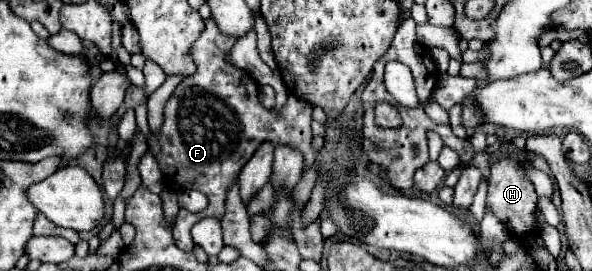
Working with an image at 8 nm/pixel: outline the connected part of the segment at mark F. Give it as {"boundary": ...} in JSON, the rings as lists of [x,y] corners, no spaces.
{"boundary":[[[213,19],[205,21],[201,37],[191,47],[189,55],[197,65],[197,75],[183,79],[169,101],[165,103],[165,123],[159,135],[149,135],[149,147],[155,153],[161,171],[181,183],[189,185],[209,197],[209,205],[201,213],[191,213],[180,209],[177,223],[173,227],[173,237],[177,247],[191,251],[191,227],[203,217],[221,217],[225,211],[225,195],[229,183],[235,181],[241,167],[251,159],[253,151],[265,139],[273,143],[287,143],[303,151],[305,165],[317,161],[317,153],[311,145],[311,111],[313,107],[291,95],[283,105],[283,115],[269,111],[259,101],[259,85],[255,79],[229,63],[229,51],[235,45],[233,35],[223,35]]]}

